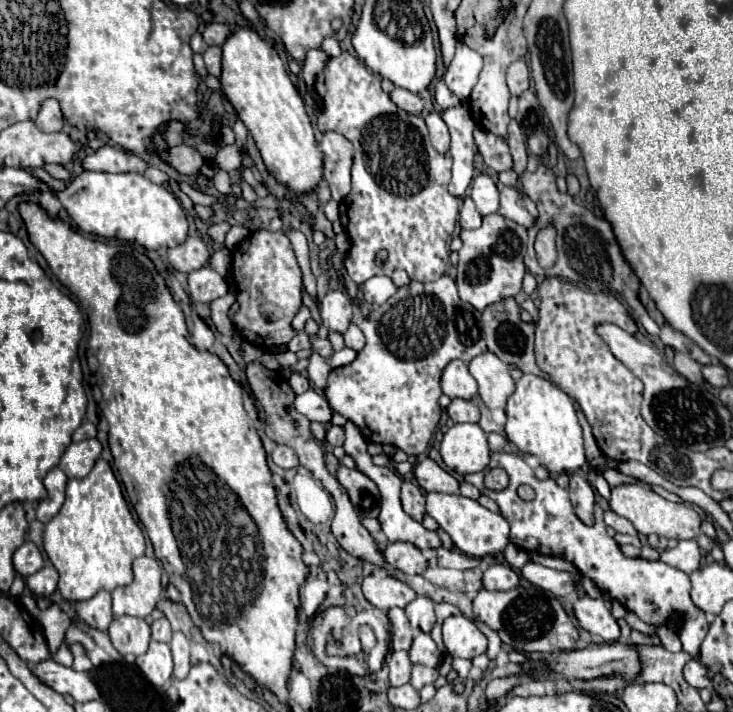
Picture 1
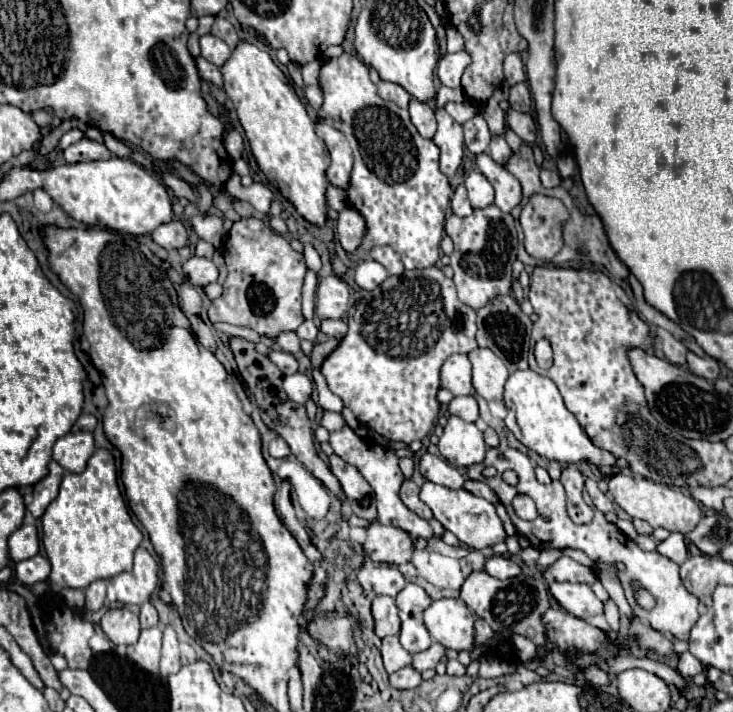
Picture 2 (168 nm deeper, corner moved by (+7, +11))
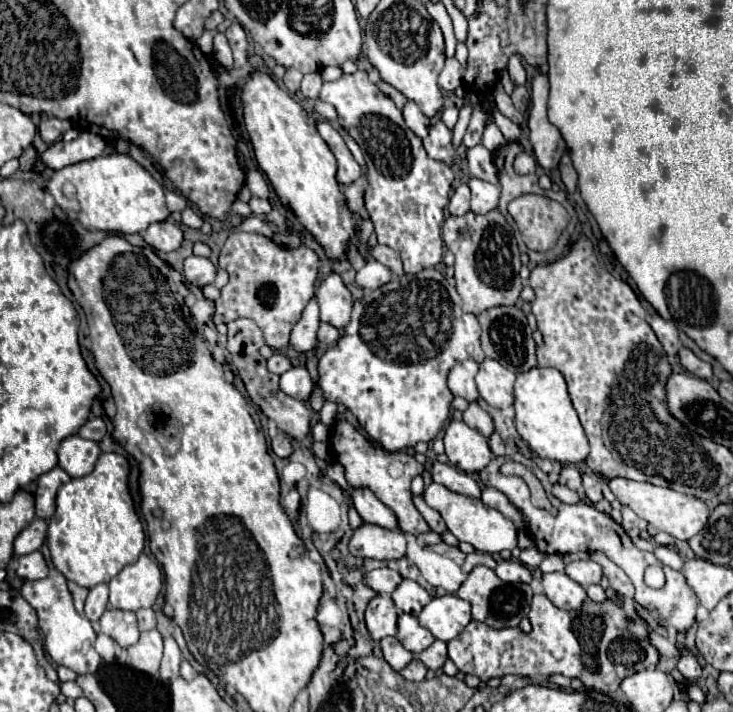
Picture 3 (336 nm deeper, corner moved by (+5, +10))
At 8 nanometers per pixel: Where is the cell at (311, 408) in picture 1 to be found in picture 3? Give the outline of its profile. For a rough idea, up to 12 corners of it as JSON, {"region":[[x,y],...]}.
{"region":[[291,367],[279,387],[293,399],[307,401],[313,381],[305,367]]}

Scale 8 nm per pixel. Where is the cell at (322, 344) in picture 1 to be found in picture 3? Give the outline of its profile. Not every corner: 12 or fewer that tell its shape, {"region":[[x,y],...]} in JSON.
{"region":[[313,297],[289,345],[295,351],[311,351],[317,345],[319,307]]}

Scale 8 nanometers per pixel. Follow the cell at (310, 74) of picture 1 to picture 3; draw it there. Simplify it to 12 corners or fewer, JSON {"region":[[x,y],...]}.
{"region":[[305,75],[301,81],[303,97],[317,99],[321,75]]}

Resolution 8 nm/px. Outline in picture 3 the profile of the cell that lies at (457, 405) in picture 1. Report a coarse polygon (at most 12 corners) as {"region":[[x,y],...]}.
{"region":[[475,401],[463,413],[463,421],[491,437],[493,419]]}

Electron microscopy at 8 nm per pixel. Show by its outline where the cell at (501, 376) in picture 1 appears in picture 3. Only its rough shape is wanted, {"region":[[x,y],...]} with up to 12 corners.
{"region":[[485,359],[475,377],[479,395],[497,409],[513,405],[515,375]]}

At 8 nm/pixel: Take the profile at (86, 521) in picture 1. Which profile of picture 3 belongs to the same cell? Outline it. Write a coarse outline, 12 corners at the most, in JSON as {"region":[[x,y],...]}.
{"region":[[101,453],[57,493],[47,545],[81,587],[145,547],[129,461]]}

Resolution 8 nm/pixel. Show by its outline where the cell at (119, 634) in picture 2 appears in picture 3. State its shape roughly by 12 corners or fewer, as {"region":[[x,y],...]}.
{"region":[[107,609],[101,633],[121,647],[139,639],[133,611]]}

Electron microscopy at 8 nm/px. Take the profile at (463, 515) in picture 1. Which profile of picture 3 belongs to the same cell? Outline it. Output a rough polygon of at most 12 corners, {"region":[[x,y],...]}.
{"region":[[431,483],[423,499],[477,551],[517,547],[497,509]]}

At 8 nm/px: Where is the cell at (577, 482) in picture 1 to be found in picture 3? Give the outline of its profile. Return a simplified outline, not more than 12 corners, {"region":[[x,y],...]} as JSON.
{"region":[[575,465],[561,469],[559,483],[581,489],[581,473]]}

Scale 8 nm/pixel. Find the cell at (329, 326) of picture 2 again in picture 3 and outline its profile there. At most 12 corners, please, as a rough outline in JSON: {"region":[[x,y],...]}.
{"region":[[321,323],[317,339],[323,345],[339,341],[339,329],[329,323]]}

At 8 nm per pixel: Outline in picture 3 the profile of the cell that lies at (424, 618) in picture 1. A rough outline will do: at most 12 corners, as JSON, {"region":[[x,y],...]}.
{"region":[[403,579],[393,591],[399,611],[417,617],[431,595],[417,581]]}

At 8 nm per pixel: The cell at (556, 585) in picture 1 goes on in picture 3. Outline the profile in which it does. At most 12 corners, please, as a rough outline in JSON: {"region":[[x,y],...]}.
{"region":[[573,561],[565,573],[581,587],[599,583],[603,567],[595,561]]}

